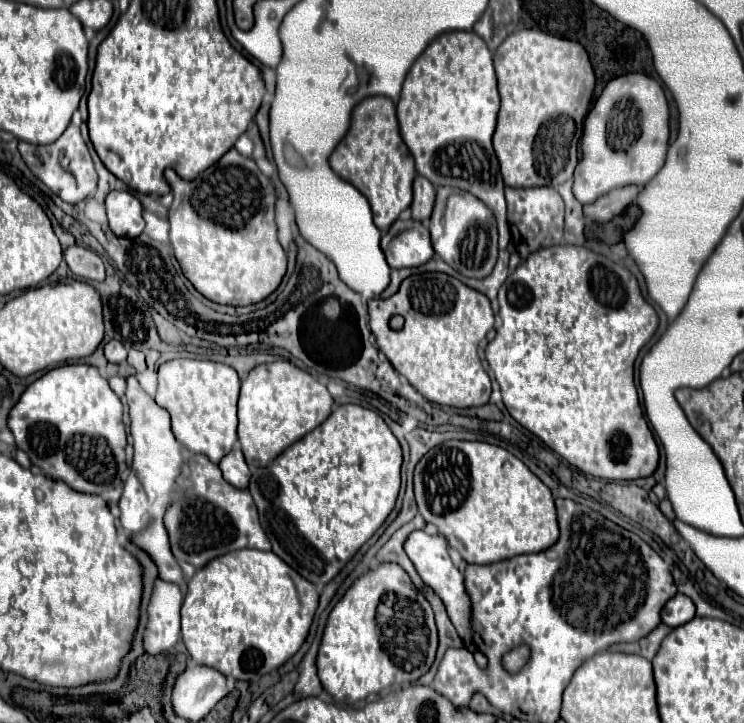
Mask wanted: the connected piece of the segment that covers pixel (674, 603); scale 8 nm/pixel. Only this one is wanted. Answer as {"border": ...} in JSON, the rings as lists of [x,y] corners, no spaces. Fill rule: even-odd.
{"border":[[[684,594],[672,596],[672,598],[666,602],[664,610],[662,610],[662,622],[668,624],[668,626],[672,626],[672,628],[690,622],[694,616],[696,616],[696,606],[694,606],[694,602],[692,602],[688,596],[684,596]]]}

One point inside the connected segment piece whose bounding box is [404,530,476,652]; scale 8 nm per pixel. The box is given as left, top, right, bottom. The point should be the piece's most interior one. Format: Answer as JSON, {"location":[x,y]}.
{"location":[429,553]}

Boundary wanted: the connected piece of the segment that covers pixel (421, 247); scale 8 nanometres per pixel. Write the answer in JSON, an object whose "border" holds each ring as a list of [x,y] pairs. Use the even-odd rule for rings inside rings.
{"border":[[[396,220],[382,238],[382,250],[390,268],[422,266],[434,256],[430,232],[416,220]]]}

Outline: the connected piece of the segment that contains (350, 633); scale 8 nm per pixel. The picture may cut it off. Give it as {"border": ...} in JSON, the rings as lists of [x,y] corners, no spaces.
{"border":[[[380,564],[376,570],[362,574],[330,612],[318,650],[318,676],[324,690],[330,692],[336,702],[356,704],[368,694],[378,694],[396,682],[416,682],[430,670],[436,650],[438,632],[428,600],[420,590],[416,590],[400,564]]]}

